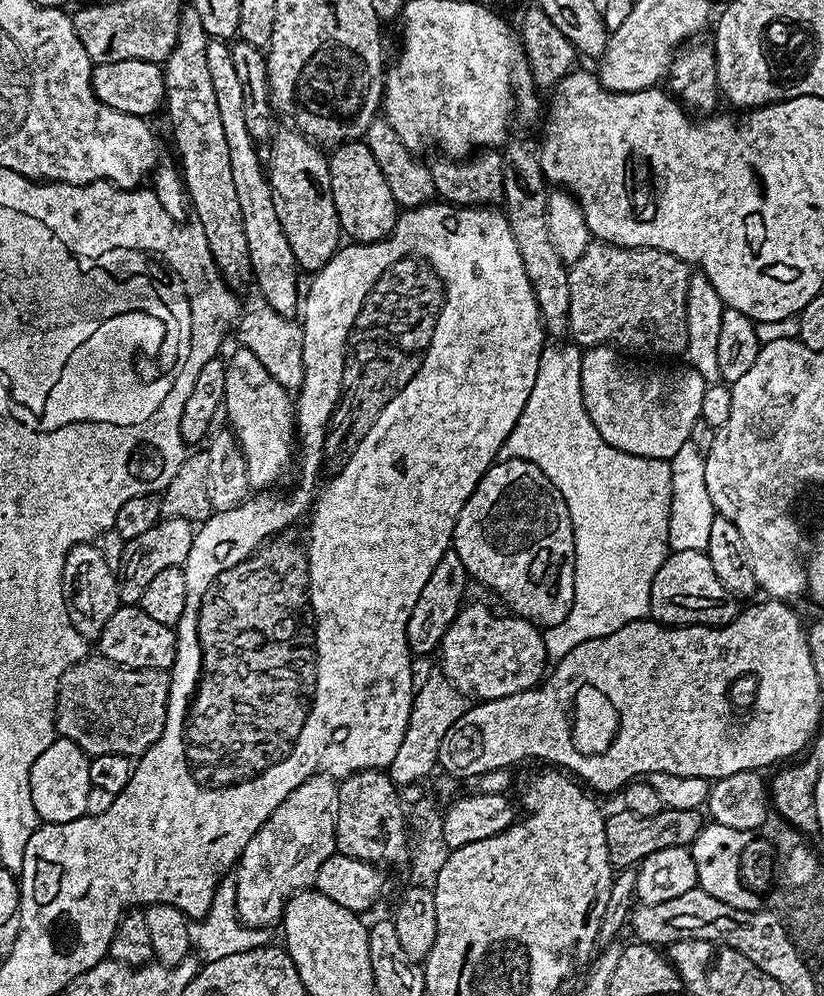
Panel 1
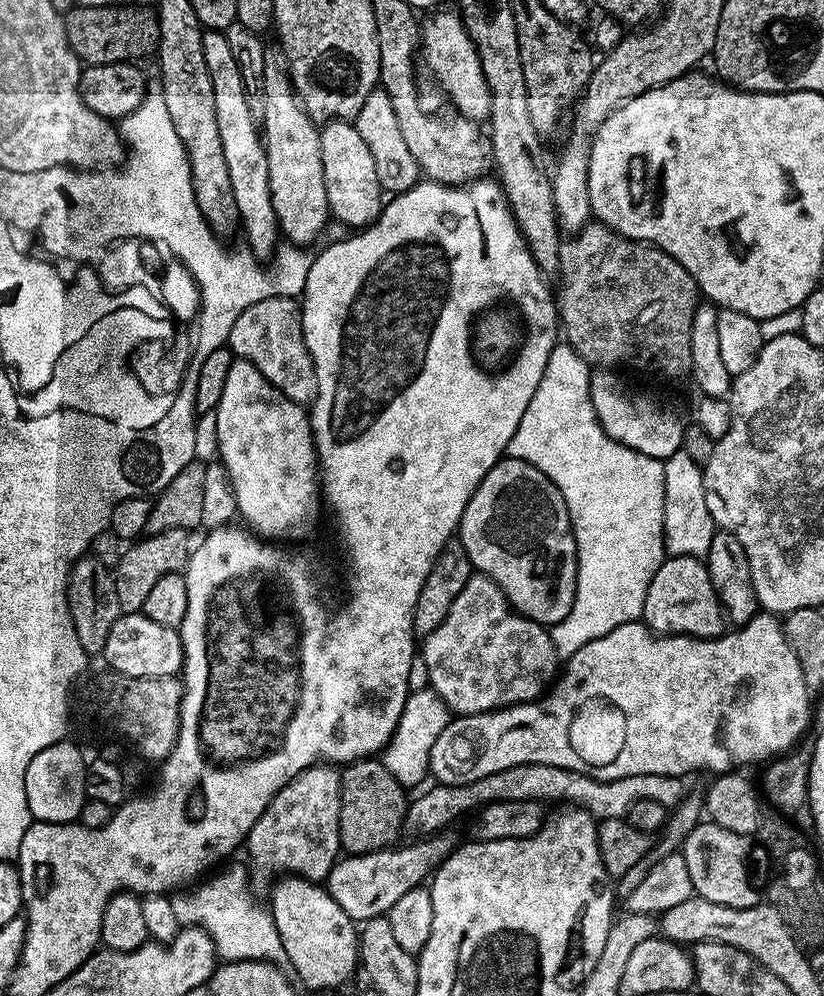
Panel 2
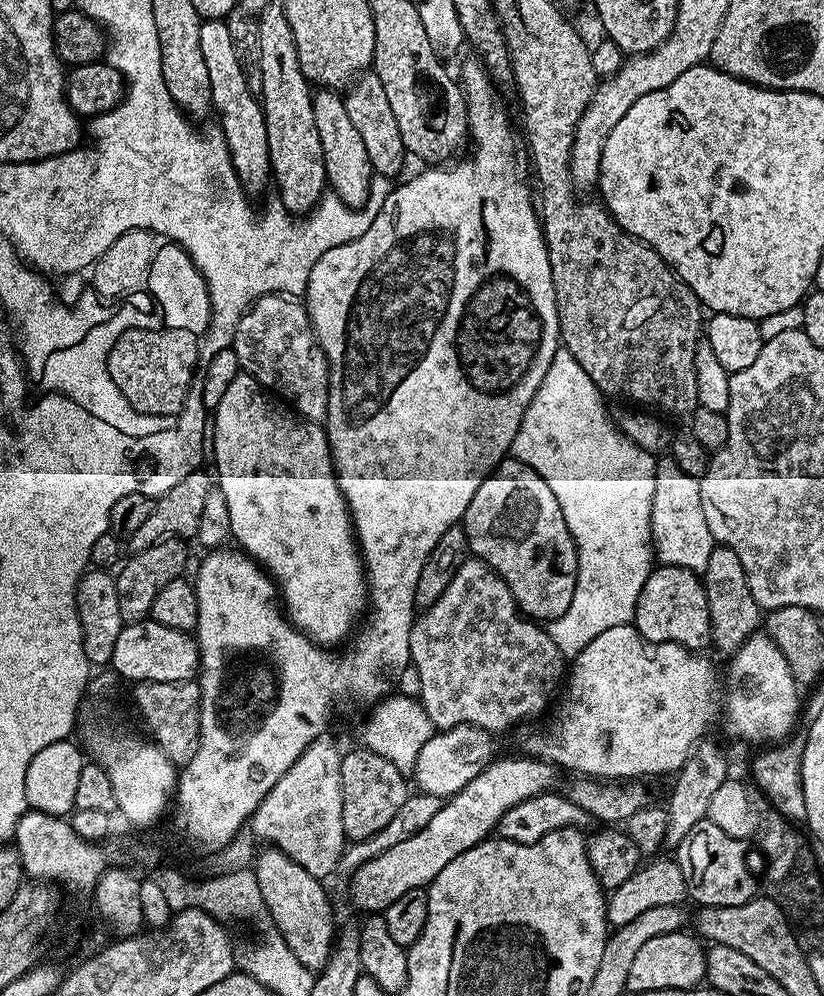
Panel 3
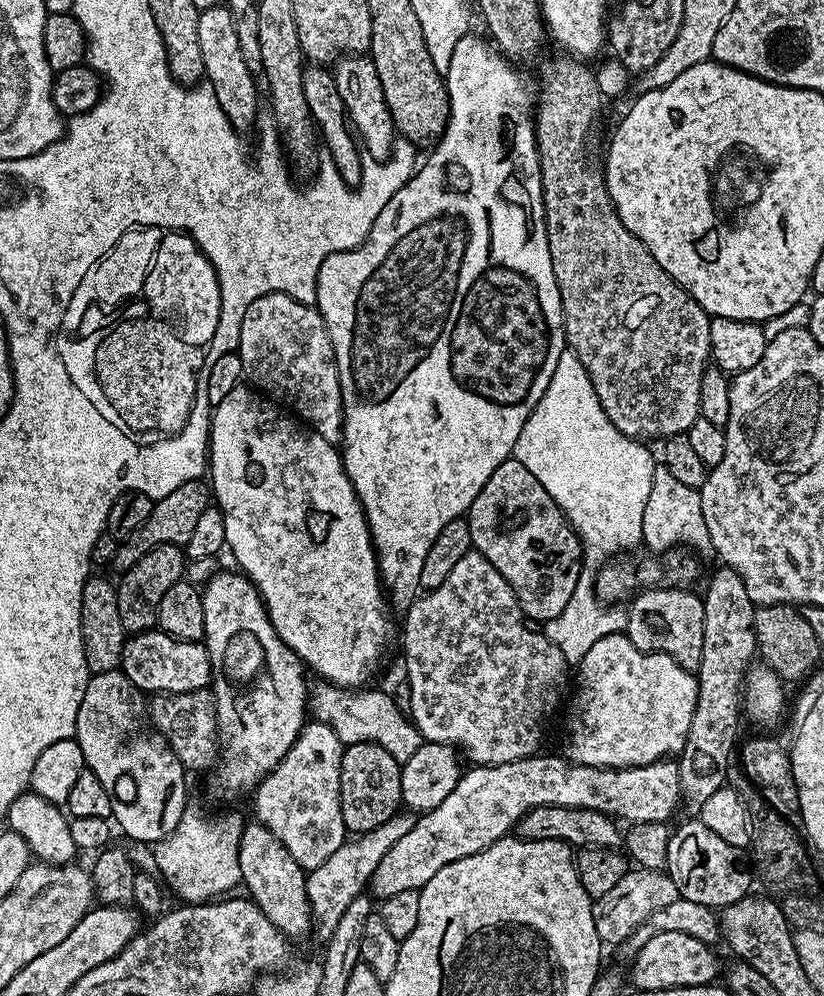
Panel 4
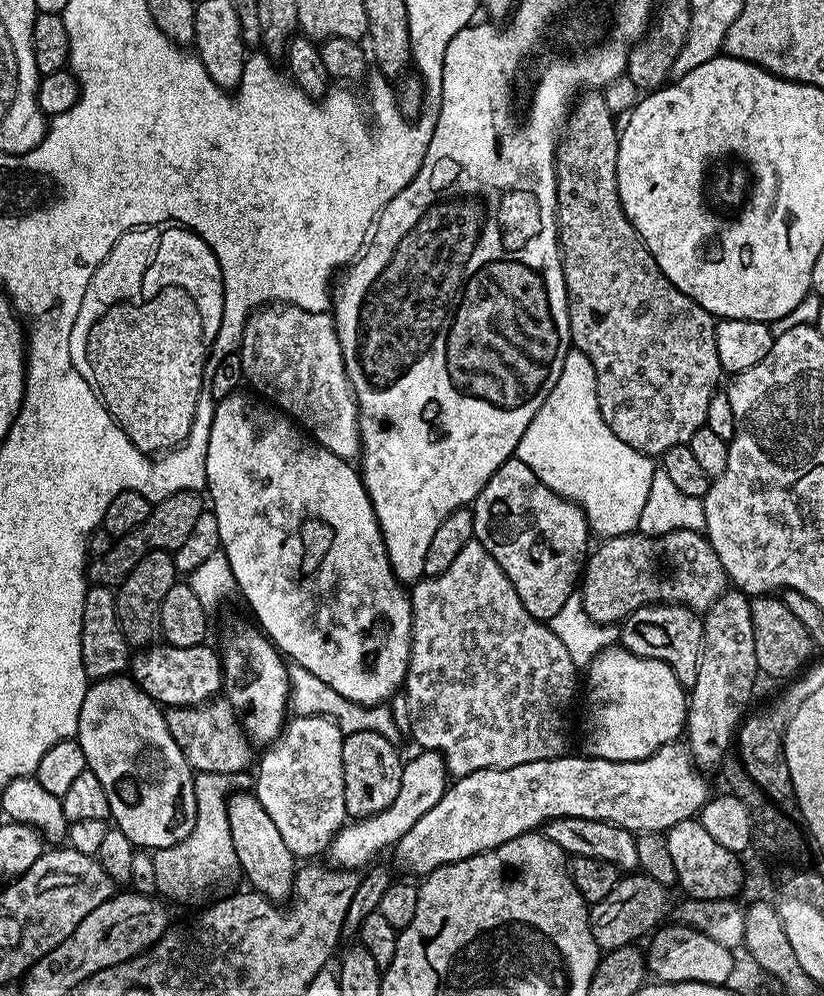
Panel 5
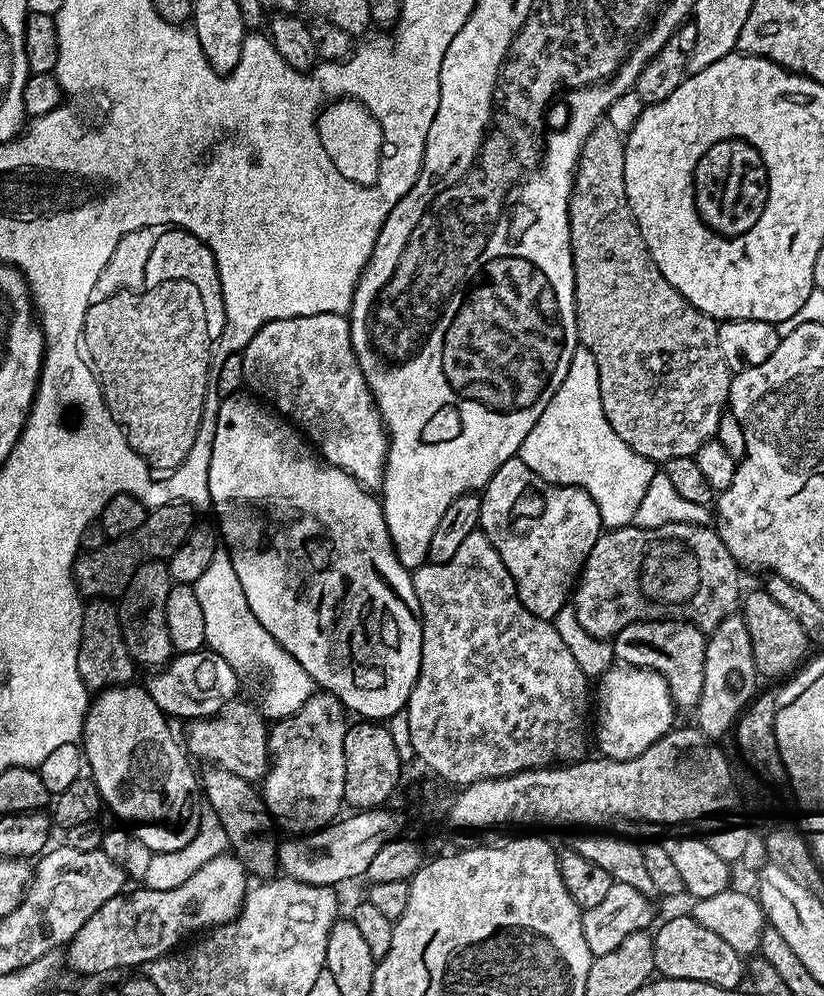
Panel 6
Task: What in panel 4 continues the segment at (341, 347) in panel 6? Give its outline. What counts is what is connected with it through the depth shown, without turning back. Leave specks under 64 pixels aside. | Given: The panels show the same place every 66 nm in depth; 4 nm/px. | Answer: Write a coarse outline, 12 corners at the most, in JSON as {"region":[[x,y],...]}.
{"region":[[258,297],[238,351],[253,389],[326,442],[344,411],[326,322]]}

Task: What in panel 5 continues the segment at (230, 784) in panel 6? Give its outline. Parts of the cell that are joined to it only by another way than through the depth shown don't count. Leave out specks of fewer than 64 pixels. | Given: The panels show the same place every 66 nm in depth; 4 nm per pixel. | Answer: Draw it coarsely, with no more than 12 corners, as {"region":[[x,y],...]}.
{"region":[[251,791],[228,797],[243,878],[271,901],[293,895],[298,860]]}

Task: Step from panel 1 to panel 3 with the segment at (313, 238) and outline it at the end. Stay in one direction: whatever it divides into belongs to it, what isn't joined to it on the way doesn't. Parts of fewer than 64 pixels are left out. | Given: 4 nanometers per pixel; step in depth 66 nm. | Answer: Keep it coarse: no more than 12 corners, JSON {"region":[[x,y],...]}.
{"region":[[283,3],[255,17],[266,142],[285,213],[328,175]]}

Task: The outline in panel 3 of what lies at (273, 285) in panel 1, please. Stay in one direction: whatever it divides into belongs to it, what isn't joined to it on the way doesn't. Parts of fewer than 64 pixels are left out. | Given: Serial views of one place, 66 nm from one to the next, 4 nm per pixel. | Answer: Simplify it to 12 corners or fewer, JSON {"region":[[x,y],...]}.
{"region":[[224,20],[198,30],[214,116],[249,194],[273,179],[266,118]]}

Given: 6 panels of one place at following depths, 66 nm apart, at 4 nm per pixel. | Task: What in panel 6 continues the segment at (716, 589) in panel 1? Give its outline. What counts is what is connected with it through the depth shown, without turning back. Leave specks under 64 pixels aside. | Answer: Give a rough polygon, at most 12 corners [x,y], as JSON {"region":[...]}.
{"region":[[643,620],[611,641],[617,661],[662,674],[677,709],[702,697],[706,634]]}

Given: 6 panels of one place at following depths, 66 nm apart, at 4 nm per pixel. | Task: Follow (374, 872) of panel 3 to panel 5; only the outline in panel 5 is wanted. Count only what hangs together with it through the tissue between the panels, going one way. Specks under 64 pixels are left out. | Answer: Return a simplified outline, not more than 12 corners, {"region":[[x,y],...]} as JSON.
{"region":[[687,743],[449,783],[394,845],[417,878],[554,818],[667,833],[710,799]]}

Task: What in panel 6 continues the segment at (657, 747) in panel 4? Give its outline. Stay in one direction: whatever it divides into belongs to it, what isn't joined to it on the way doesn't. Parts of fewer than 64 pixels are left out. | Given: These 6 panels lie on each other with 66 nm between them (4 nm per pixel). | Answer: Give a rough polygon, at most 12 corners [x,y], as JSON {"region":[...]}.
{"region":[[613,666],[594,688],[594,744],[638,758],[678,709],[662,674]]}

